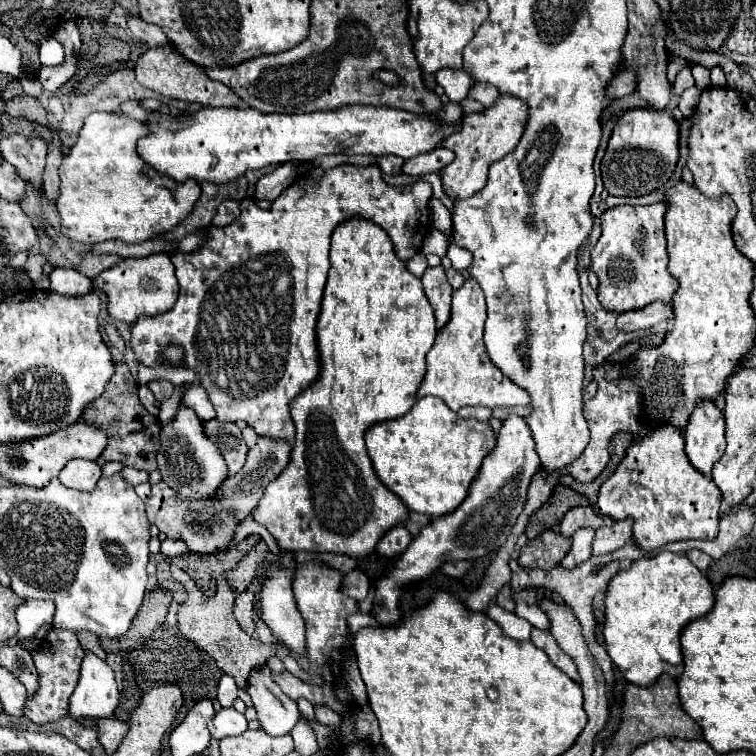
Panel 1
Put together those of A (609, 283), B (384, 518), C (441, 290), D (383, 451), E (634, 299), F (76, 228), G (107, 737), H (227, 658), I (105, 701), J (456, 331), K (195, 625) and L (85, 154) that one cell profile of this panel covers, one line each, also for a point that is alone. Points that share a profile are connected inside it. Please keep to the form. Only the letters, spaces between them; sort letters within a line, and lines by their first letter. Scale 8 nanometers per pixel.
A E
B
C
D
F L
G
H K
I
J

